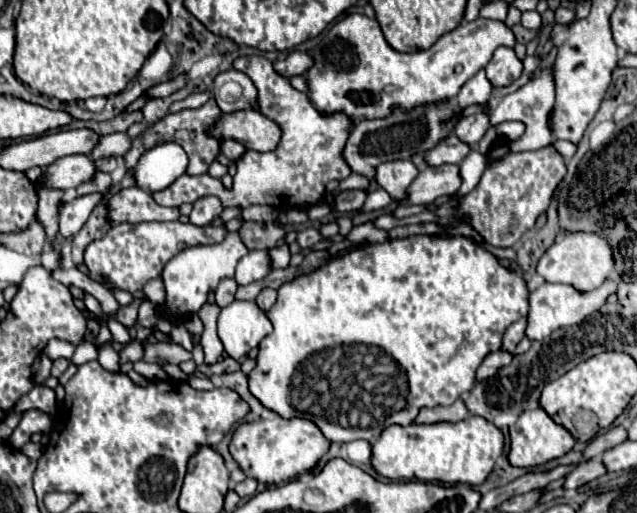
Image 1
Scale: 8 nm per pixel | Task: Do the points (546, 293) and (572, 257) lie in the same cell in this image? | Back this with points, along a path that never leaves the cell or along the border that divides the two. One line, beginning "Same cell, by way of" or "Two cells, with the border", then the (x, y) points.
Two cells, with the border (542, 281), (568, 284), (583, 294), (596, 290), (602, 285)

